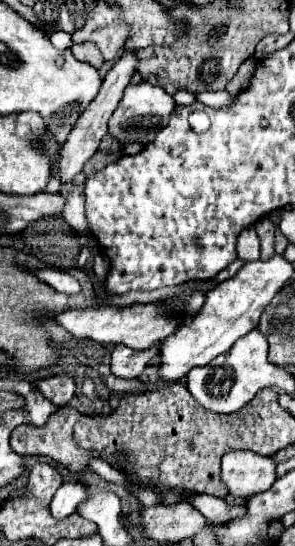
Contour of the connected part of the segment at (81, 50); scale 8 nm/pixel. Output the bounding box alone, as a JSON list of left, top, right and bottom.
[70,42,104,68]

